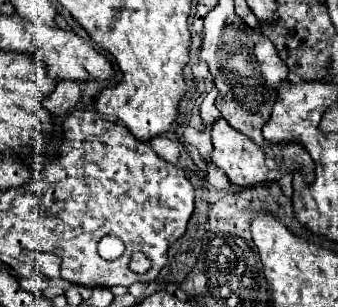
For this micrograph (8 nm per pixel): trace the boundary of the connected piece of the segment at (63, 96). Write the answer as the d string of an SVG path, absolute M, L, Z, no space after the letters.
M62 81L56 85L56 89L42 101L42 107L60 117L60 115L66 115L70 113L76 103L80 101L80 85L78 83L70 83L70 81Z

